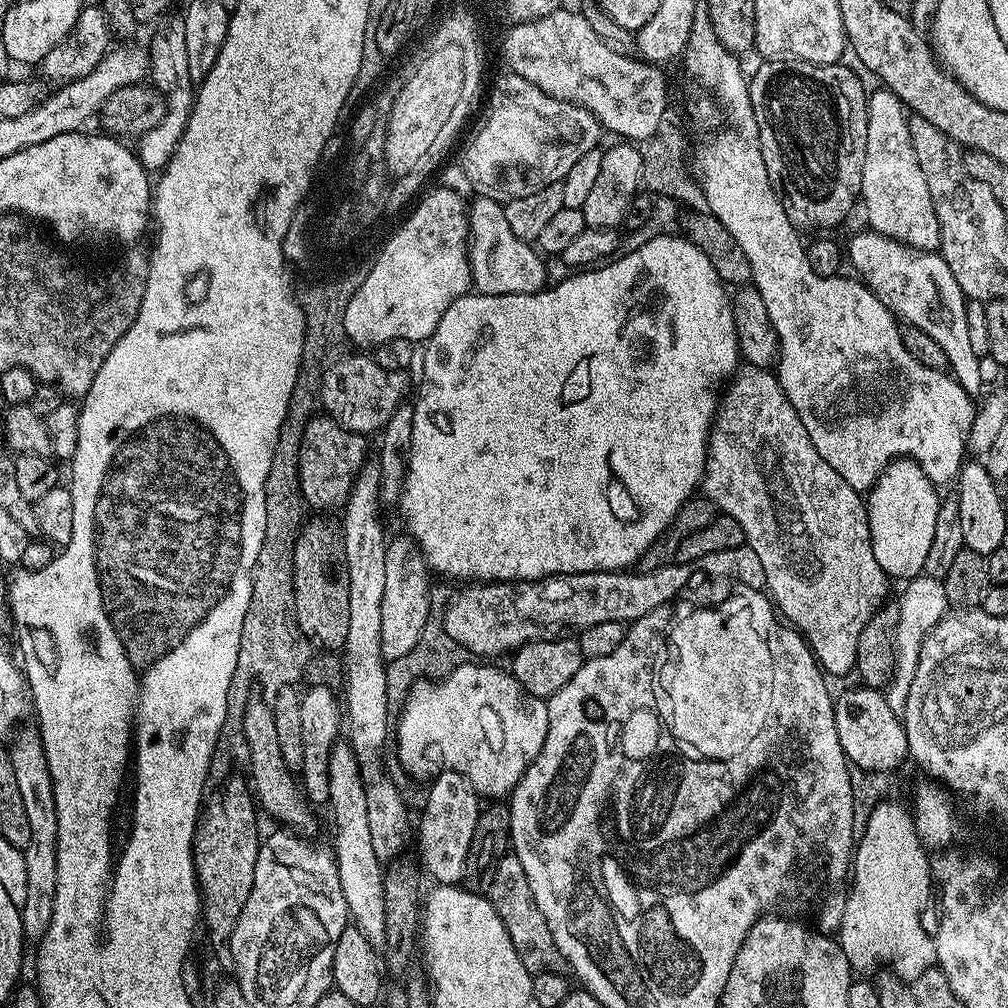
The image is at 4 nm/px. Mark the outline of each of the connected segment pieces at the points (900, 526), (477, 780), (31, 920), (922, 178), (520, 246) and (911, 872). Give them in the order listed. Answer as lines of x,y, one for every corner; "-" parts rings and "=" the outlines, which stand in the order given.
901,458
893,460
881,472
866,496
868,509
868,529
872,553
878,566
884,567
889,577
907,582
924,571
928,544
934,537
934,524
937,521
942,501
937,485
921,470
914,460
=
488,662
472,663
476,664
457,663
443,678
423,678
413,685
394,724
397,756
417,782
442,772
457,772
466,777
477,796
504,798
524,777
524,771
542,750
542,742
546,742
548,706
541,697
529,696
511,671
491,668
=
35,727
24,732
17,731
10,755
14,766
14,782
18,782
18,794
22,794
22,810
26,810
26,822
30,825
30,842
22,849
26,858
26,902
19,905
20,917
24,923
24,939
39,942
50,926
50,914
54,914
54,890
58,890
58,814
54,806
54,790
50,770
46,766
44,743
40,741
39,731
=
883,86
877,87
877,92
873,91
868,97
868,121
866,122
866,158
862,162
862,186
860,187
860,200
864,212
868,215
867,227
873,232
881,232
884,236
889,236
891,240
898,241
899,244
906,244
910,248
917,248
919,252
935,252
940,246
940,231
938,230
938,220
934,214
934,202
930,198
930,186
926,186
926,174
922,174
922,166
918,166
918,157
914,155
914,146
910,138
908,129
909,113
890,89
=
476,196
473,201
469,203
468,215
468,264
475,291
485,296
536,295
548,282
541,253
529,241
514,234
499,201
485,196
=
888,802
877,803
867,813
868,821
862,824
864,837
859,837
854,848
838,943
857,973
885,964
897,980
907,982
936,964
935,939
920,921
928,895
934,892
934,877
929,853
916,833
913,813
900,804
884,803

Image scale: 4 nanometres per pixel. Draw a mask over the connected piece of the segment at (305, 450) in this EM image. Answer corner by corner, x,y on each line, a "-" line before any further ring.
316,414
304,425
304,433
300,439
300,453
298,454
297,474
300,479
300,495
309,509
316,514
332,514
332,511
343,509
348,500
350,490
354,486
356,476
364,467
368,456
368,444
363,435
346,430
336,420
327,414

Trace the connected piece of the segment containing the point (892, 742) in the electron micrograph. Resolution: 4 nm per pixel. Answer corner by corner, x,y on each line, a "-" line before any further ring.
861,686
841,691
841,696
837,695
834,700
834,726
838,734
838,742
844,756
848,759
849,765
853,769
861,768
864,772
880,772
876,774
892,774
896,767
903,760
909,759
908,743
901,717
884,701
885,693
875,688

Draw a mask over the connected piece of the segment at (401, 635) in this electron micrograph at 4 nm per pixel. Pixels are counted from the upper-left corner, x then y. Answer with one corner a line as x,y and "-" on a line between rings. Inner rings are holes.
407,535
388,540
385,559
385,591
382,594
380,652
387,663
402,658
417,644
424,624
430,620
430,569
415,540

